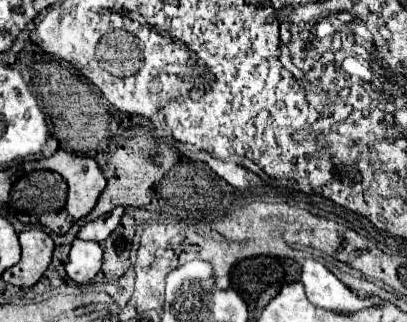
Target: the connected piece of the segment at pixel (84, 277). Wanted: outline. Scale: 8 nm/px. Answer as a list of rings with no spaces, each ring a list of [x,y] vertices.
[[[75,239],[65,271],[75,283],[89,283],[101,269],[101,257],[103,251],[99,243]]]

